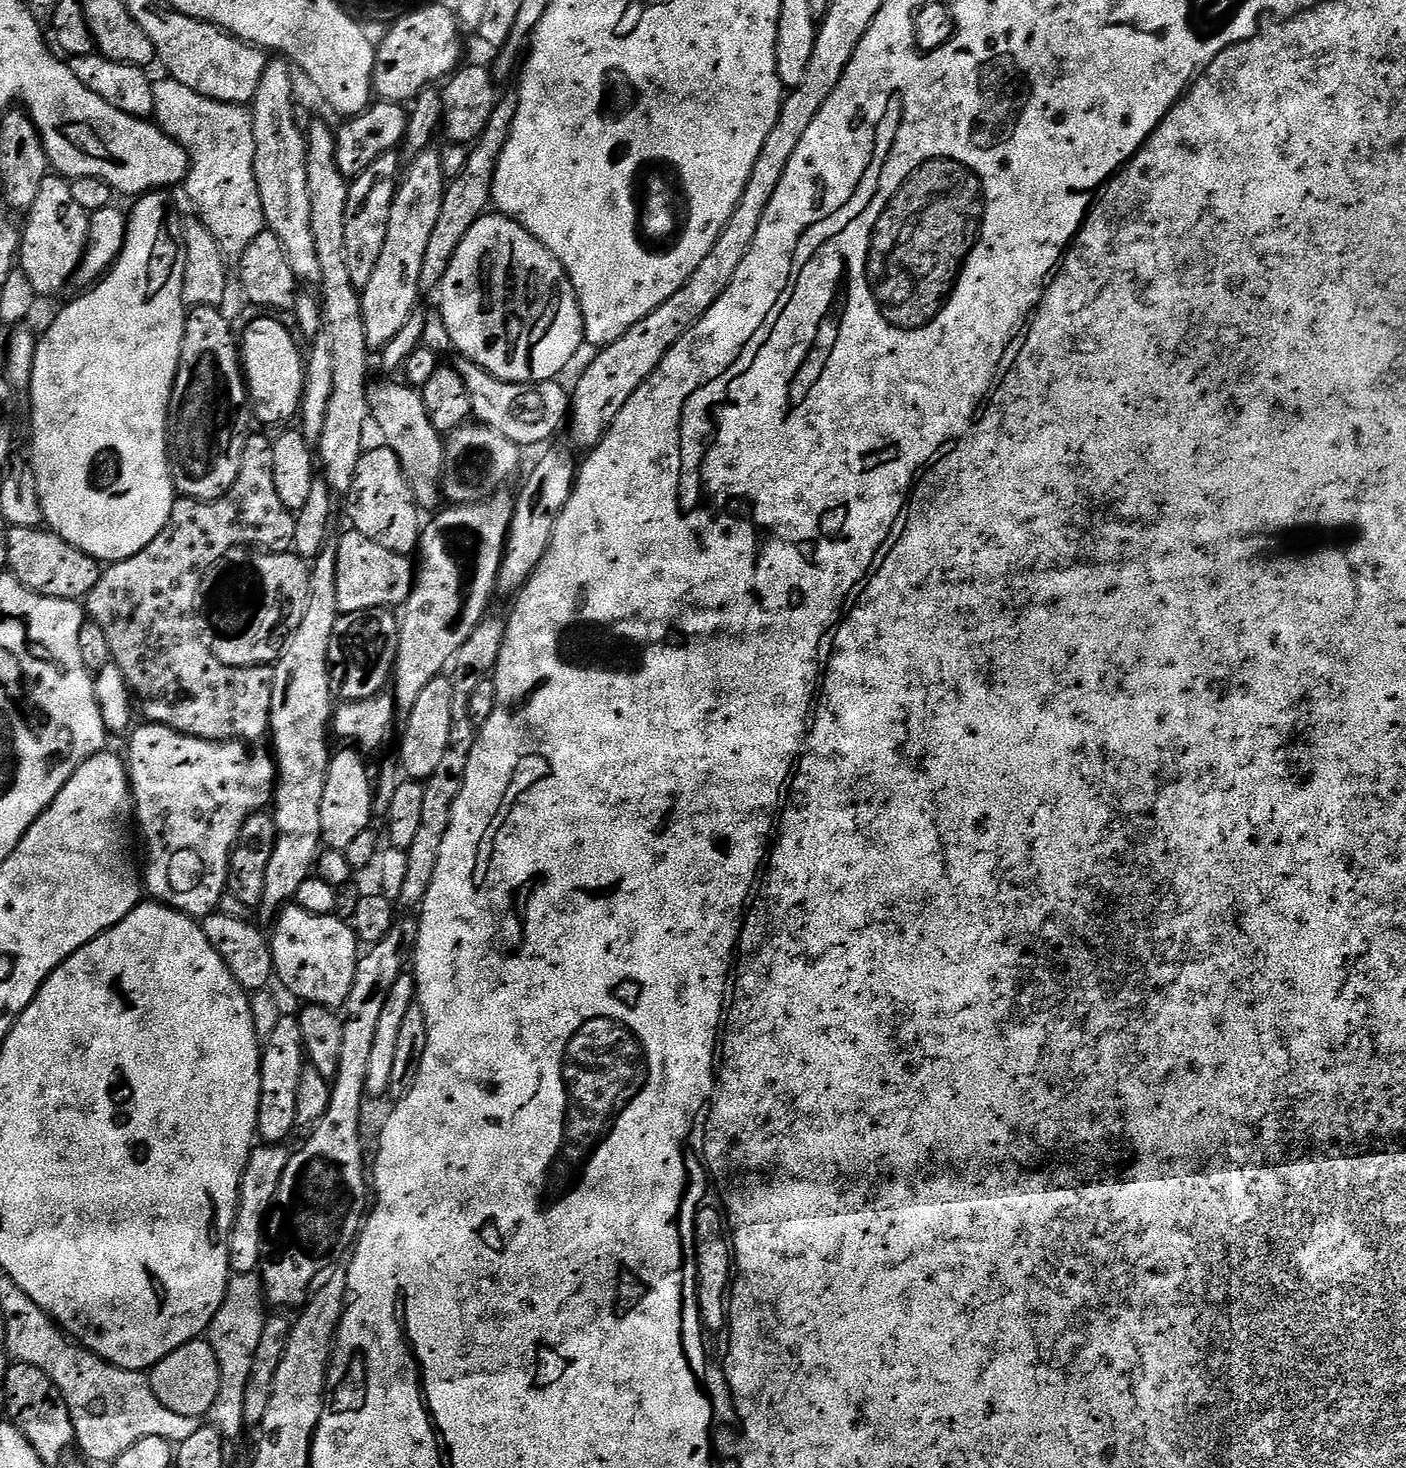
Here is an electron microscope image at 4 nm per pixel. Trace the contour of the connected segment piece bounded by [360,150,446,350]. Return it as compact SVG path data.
M429 150L415 157L407 165L400 186L396 189L396 197L390 210L390 226L386 226L386 246L382 246L382 254L378 257L378 266L374 266L374 274L370 282L360 292L362 302L362 318L366 326L368 347L382 350L406 326L406 322L417 311L416 304L422 299L420 279L422 278L422 258L426 255L426 245L430 243L430 233L438 222L438 214L442 210L442 198L446 181L439 151Z

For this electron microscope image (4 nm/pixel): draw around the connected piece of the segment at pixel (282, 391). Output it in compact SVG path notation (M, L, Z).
M256 320L244 336L242 332L242 371L251 399L260 403L254 408L255 419L257 416L264 424L280 424L301 411L306 360L302 354L300 357L297 337L293 336L276 320Z

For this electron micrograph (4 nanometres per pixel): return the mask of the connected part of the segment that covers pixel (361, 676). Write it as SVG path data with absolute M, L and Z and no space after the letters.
M371 608L369 612L349 612L341 615L340 621L336 624L335 639L340 640L348 647L348 660L352 665L348 668L348 673L344 676L344 681L339 681L338 692L344 695L349 701L369 700L371 696L381 695L380 688L389 683L392 678L393 665L396 662L396 651L398 650L398 640L400 638L400 617L391 608Z

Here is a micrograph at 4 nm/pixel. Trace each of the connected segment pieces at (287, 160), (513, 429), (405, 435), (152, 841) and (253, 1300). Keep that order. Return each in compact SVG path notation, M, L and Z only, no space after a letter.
M281 57L269 59L263 71L250 111L255 127L255 178L263 206L265 223L273 232L283 249L297 281L319 285L321 271L314 234L311 233L310 196L306 166L308 147L305 133L300 132L294 122L296 103L291 80L291 63Z
M463 358L457 359L458 362L455 361L454 367L456 373L462 378L462 382L466 386L466 390L468 391L468 397L470 398L470 406L472 407L472 416L475 417L477 421L481 424L485 424L490 430L498 430L498 434L502 434L502 438L510 438L510 442L514 442L515 444L519 444L521 449L528 450L528 447L531 444L544 444L547 445L549 441L548 439L551 438L552 435L555 434L556 431L559 430L560 427L565 427L566 424L566 417L569 415L570 412L570 404L569 401L566 399L566 388L564 392L564 388L560 385L560 382L556 380L544 380L541 384L507 384L504 380L499 380L498 378L494 378L492 375L485 370L482 366L478 366L472 360L465 360Z
M380 384L371 389L370 420L380 427L383 443L399 458L417 505L424 510L436 510L442 504L444 440L442 433L430 422L430 414L426 414L423 395L411 386L400 384Z
M151 722L141 723L131 729L128 740L128 756L126 755L126 769L128 785L131 788L132 811L134 824L140 827L140 836L144 839L144 868L142 864L142 884L153 901L165 904L168 908L176 908L193 918L211 916L220 906L222 894L228 886L228 863L232 857L232 848L236 845L236 838L244 823L253 812L258 812L269 807L274 796L277 784L276 761L271 755L264 752L248 752L249 745L234 740L200 740L196 736L187 736L181 732L175 732L173 728L167 728L161 724Z
M256 1272L235 1274L229 1279L226 1298L212 1319L211 1331L216 1332L215 1350L222 1361L222 1375L218 1398L210 1413L211 1427L217 1428L225 1441L232 1442L246 1431L244 1411L246 1382L250 1382L250 1370L254 1366L254 1350L258 1350L258 1338L262 1338L262 1326L266 1319L264 1283Z

